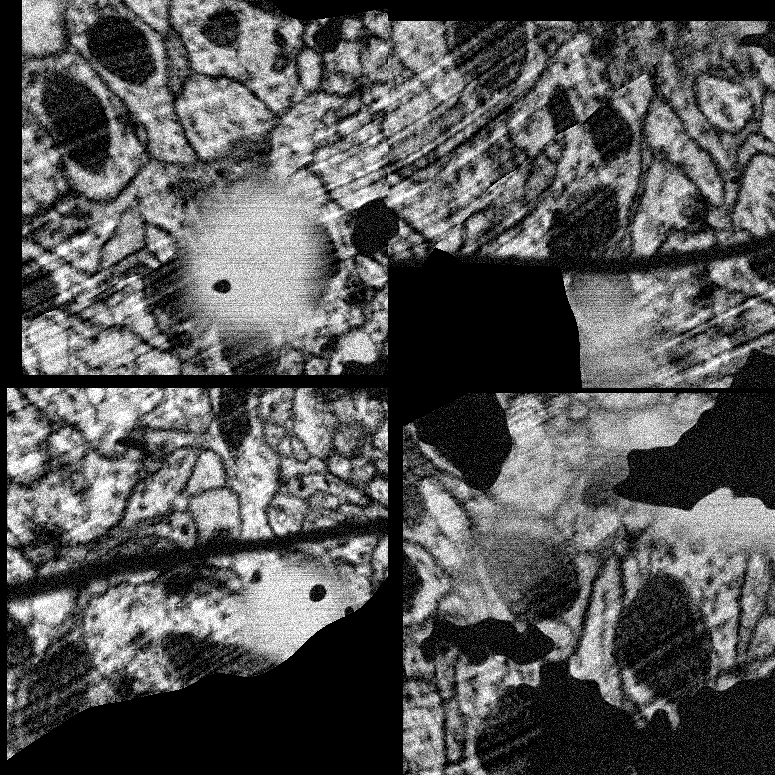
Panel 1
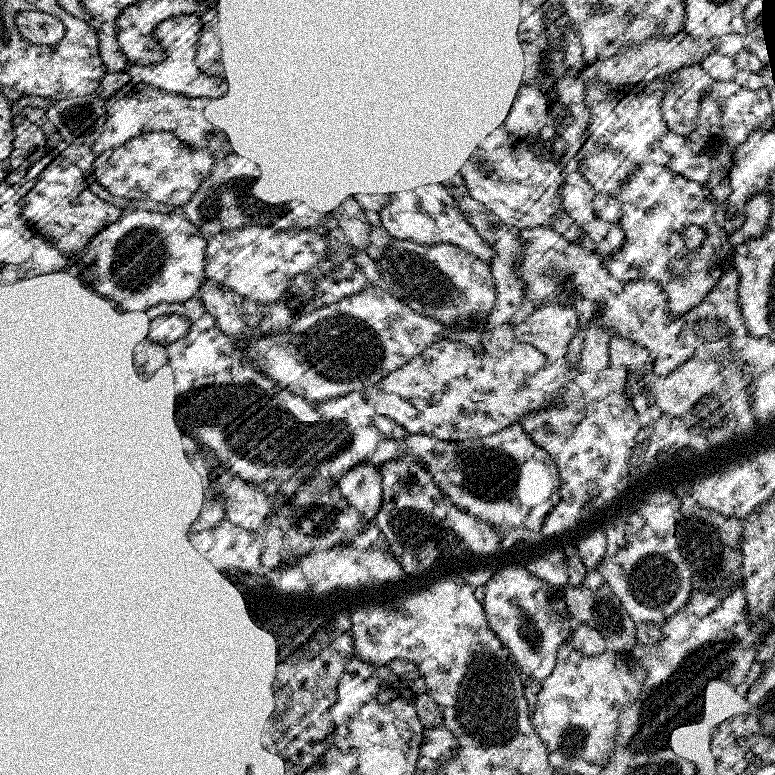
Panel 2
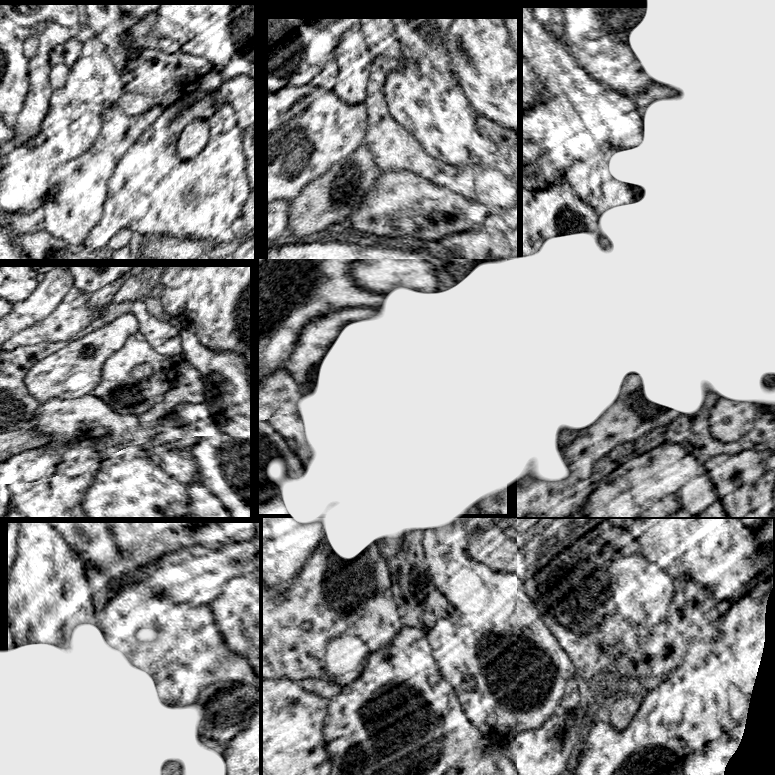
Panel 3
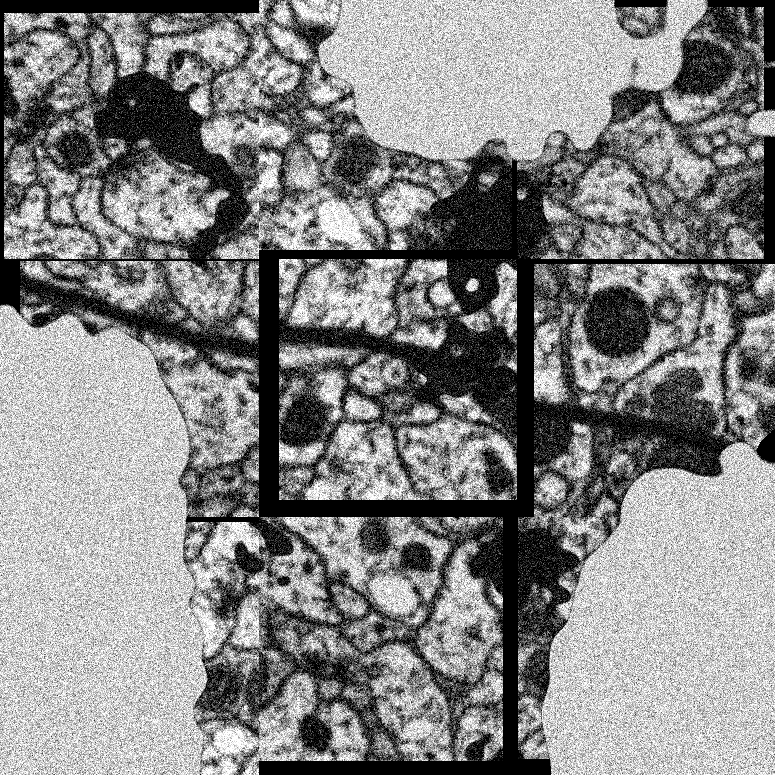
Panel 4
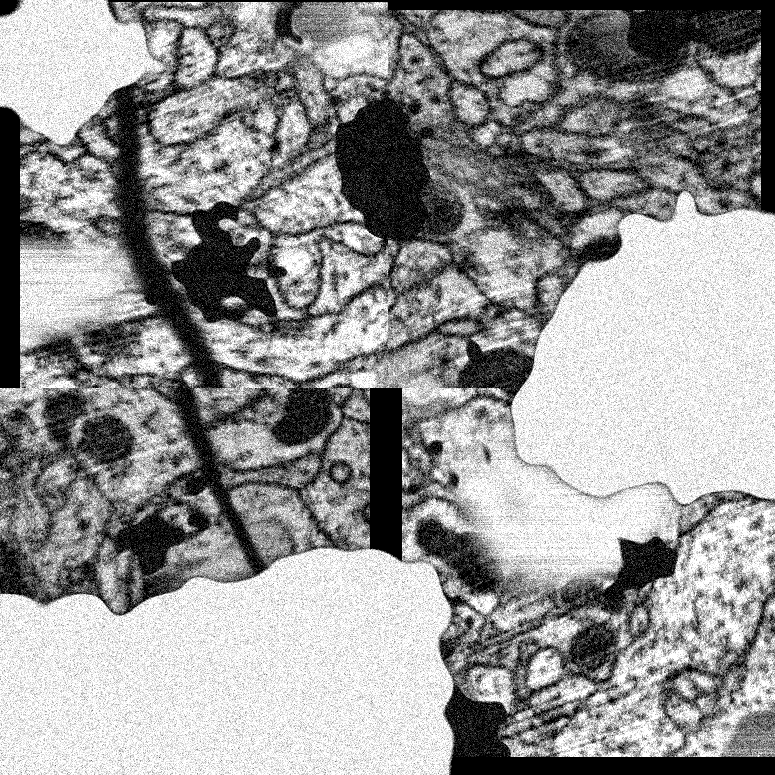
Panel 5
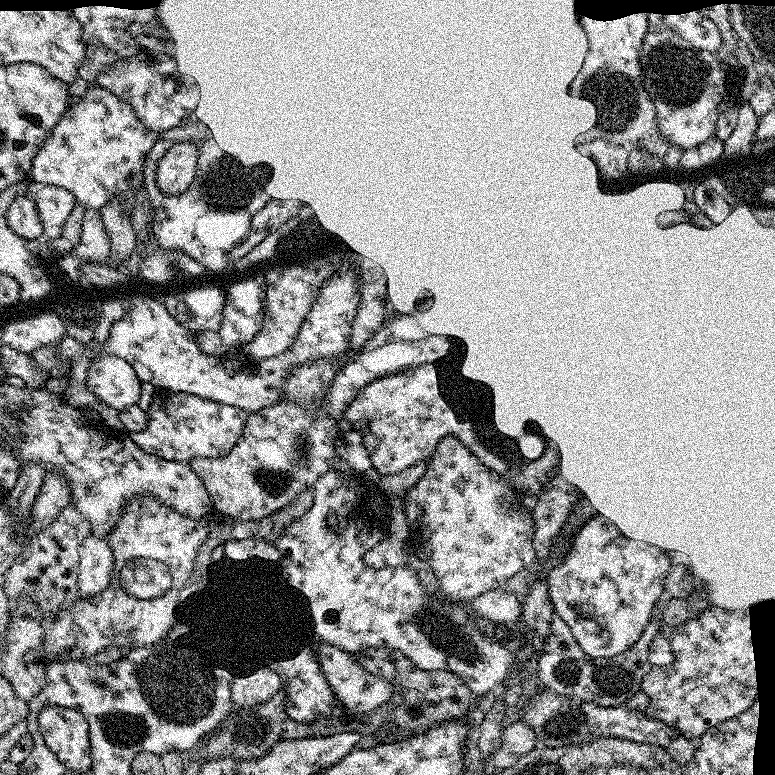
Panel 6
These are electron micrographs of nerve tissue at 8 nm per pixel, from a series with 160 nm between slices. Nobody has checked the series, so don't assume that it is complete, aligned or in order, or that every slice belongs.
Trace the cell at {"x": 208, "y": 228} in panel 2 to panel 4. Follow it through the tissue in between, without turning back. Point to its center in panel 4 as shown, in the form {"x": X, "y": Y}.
{"x": 259, "y": 182}

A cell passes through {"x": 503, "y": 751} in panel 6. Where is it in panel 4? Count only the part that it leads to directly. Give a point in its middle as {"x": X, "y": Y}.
{"x": 494, "y": 688}

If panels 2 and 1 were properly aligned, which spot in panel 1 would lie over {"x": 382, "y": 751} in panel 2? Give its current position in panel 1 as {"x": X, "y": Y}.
{"x": 455, "y": 215}

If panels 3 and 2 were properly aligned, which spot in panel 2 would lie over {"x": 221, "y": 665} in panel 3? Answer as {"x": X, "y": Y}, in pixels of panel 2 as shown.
{"x": 137, "y": 305}

